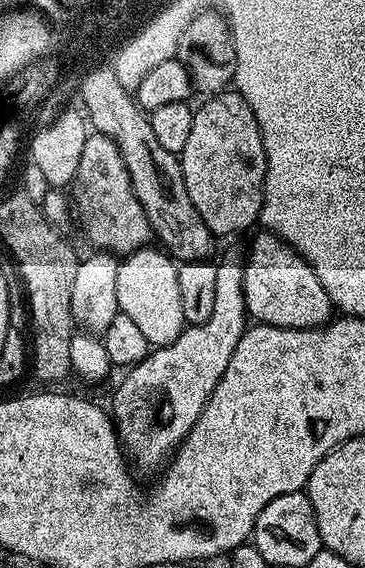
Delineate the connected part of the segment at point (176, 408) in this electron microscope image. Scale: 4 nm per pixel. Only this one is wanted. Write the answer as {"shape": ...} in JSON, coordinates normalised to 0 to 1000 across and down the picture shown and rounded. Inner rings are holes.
{"shape":[[[619,451],[611,458],[600,456],[595,467],[592,518],[581,523],[581,553],[570,567],[518,572],[501,577],[493,595],[482,595],[477,606],[425,611],[411,625],[395,629],[381,641],[364,643],[348,653],[356,657],[312,683],[312,699],[301,704],[304,713],[299,711],[307,738],[323,755],[332,780],[351,790],[364,822],[378,822],[389,831],[430,833],[477,801],[488,783],[526,757],[537,736],[548,736],[559,715],[575,706],[575,695],[592,687],[592,673],[603,673],[614,651],[625,651],[636,616],[647,616],[647,602],[658,602],[658,595],[674,586],[679,551],[668,528],[666,452]]]}

